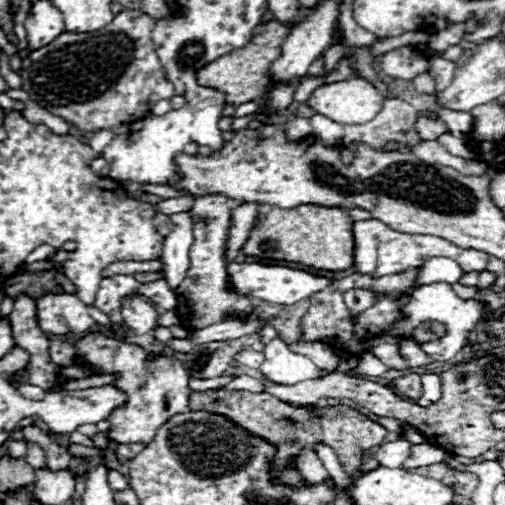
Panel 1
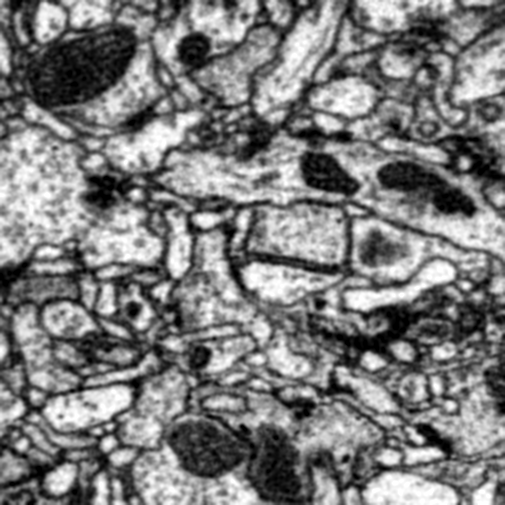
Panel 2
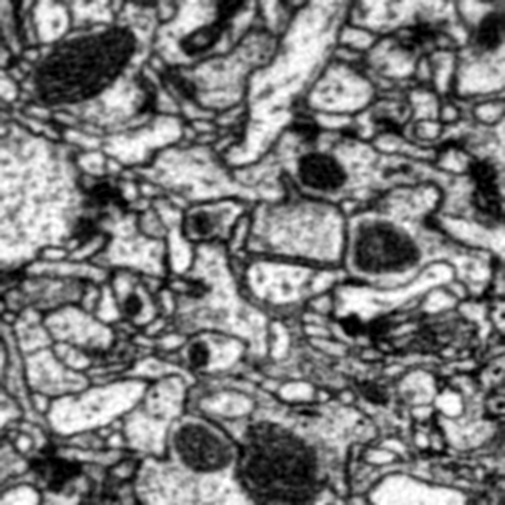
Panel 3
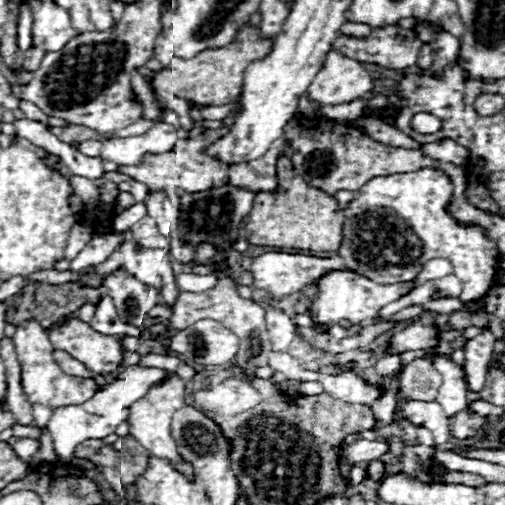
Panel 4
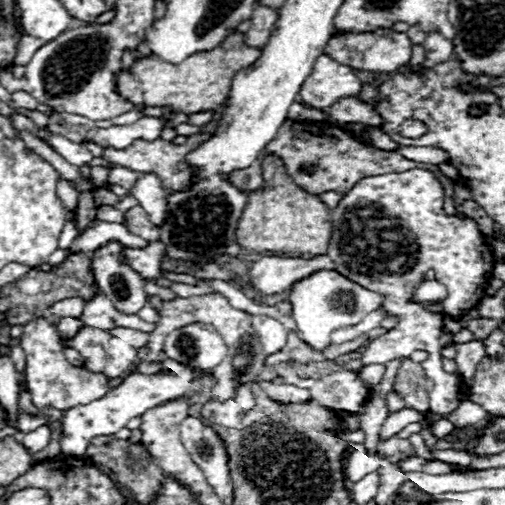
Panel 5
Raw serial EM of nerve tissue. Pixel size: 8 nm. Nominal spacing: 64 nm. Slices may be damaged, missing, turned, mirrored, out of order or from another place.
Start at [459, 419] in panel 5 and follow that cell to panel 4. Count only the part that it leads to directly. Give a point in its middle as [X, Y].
[486, 409]

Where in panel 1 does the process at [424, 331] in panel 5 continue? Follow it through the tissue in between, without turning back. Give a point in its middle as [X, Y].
[379, 251]

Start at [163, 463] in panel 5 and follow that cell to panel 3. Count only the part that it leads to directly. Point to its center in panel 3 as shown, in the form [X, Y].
[145, 429]

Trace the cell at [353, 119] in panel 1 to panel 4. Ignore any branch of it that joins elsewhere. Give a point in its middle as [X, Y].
[344, 81]

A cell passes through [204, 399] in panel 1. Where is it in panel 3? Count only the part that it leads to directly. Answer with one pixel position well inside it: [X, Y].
[288, 450]

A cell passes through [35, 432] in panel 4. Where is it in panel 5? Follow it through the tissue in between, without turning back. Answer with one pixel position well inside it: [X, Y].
[28, 424]

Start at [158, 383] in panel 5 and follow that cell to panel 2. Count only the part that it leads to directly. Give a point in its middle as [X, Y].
[73, 412]

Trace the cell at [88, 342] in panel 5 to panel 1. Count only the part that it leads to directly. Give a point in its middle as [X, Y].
[56, 313]

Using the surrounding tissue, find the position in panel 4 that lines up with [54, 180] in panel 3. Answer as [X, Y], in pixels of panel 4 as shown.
[53, 187]

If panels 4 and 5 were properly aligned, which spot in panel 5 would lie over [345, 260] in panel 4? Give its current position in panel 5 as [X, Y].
[335, 264]

